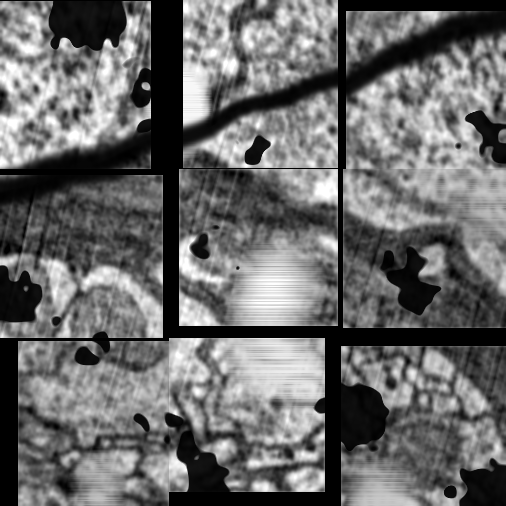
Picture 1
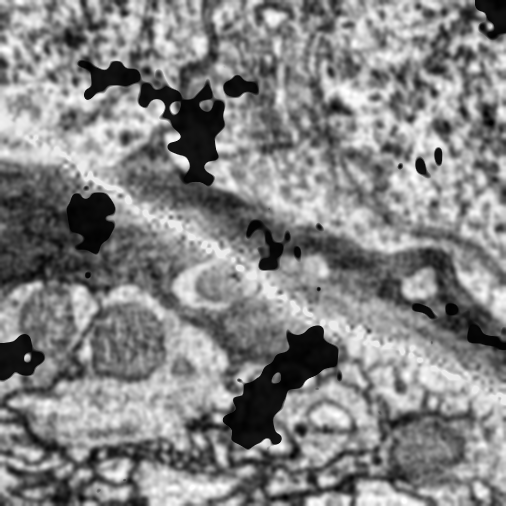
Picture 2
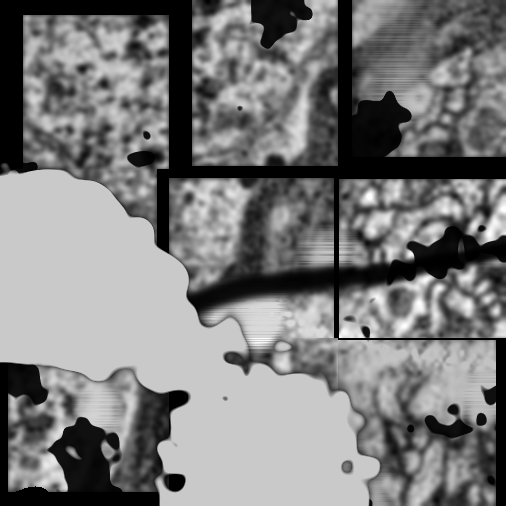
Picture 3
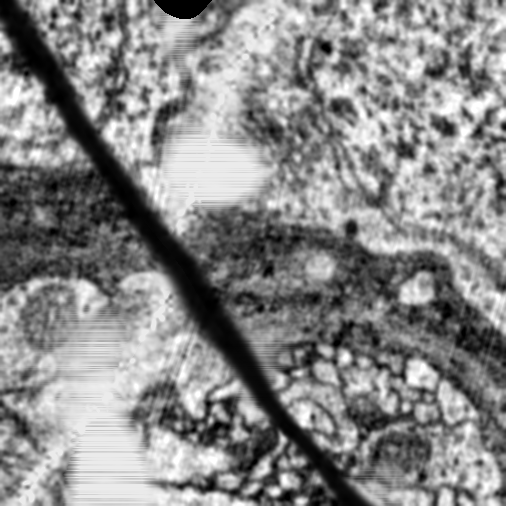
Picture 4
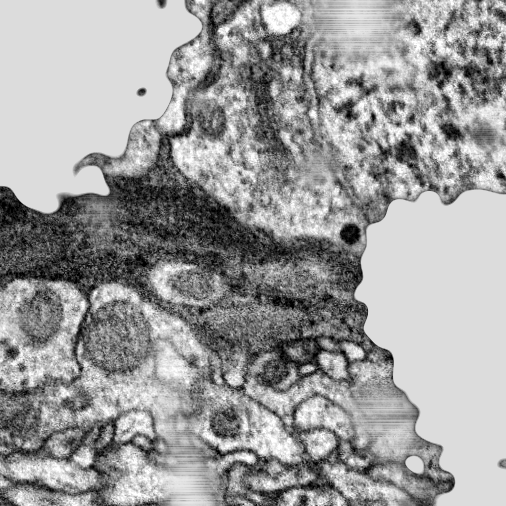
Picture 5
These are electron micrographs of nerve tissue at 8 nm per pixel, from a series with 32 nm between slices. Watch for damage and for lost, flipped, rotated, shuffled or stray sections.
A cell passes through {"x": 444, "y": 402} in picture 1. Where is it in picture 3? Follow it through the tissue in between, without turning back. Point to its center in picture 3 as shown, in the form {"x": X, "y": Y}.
{"x": 456, "y": 102}

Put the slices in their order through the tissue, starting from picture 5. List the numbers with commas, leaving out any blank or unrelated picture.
5, 3, 4, 2, 1

